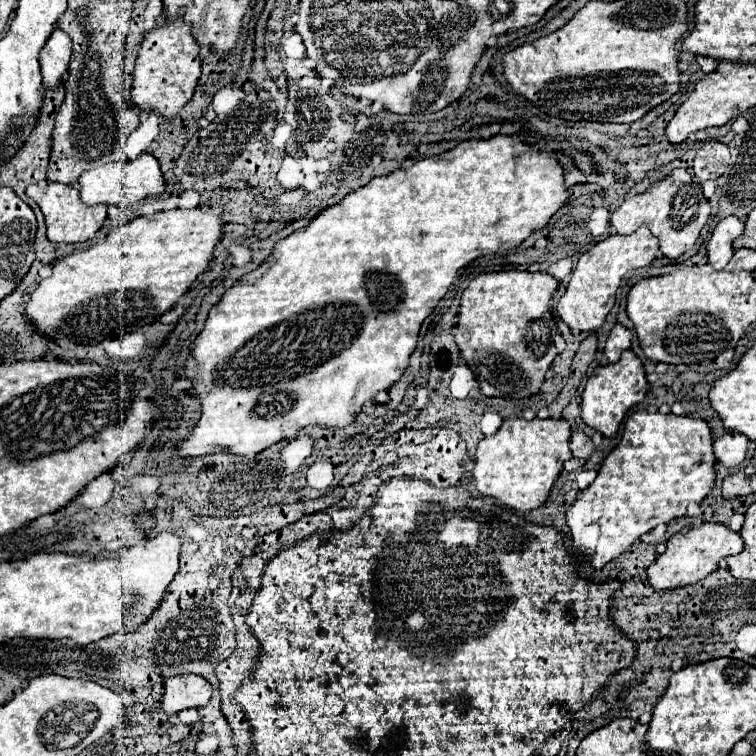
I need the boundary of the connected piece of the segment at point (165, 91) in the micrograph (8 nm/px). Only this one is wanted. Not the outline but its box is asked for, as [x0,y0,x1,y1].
[131,14,201,120]

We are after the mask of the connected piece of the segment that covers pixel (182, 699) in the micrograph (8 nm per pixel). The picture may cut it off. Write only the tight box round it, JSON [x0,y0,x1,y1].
[161,674,211,714]

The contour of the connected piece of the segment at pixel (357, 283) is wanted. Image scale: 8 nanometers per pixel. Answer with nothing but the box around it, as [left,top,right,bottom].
[177,134,569,456]

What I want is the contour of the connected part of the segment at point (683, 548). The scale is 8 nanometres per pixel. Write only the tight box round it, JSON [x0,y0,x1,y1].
[647,524,743,590]

